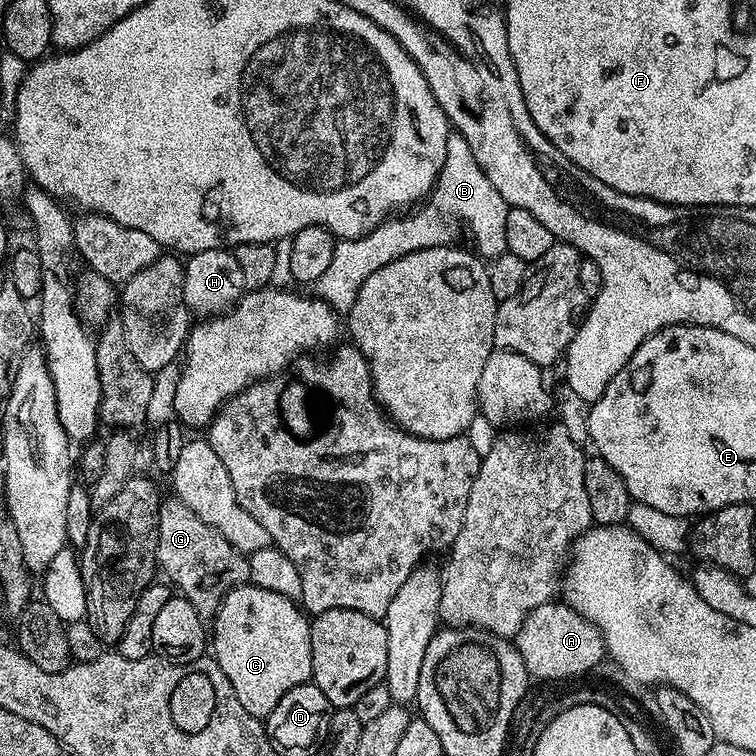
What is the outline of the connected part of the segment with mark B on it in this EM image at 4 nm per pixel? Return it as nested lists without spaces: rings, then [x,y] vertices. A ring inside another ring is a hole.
[[[451,131],[447,138],[446,160],[427,200],[411,212],[389,217],[365,236],[350,240],[339,239],[333,260],[322,277],[314,283],[315,295],[337,314],[348,313],[354,306],[354,298],[362,282],[366,282],[375,271],[414,250],[451,243],[461,220],[477,241],[475,247],[483,257],[500,256],[507,251],[506,221],[510,208],[511,205],[486,178],[466,138]]]

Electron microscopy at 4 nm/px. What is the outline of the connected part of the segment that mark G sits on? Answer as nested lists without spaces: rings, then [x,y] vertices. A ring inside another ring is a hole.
[[[175,498],[165,499],[160,506],[156,521],[156,563],[173,585],[180,584],[179,595],[186,597],[205,618],[215,617],[224,595],[232,588],[250,581],[247,555],[230,546],[214,526],[202,522],[190,506]]]

